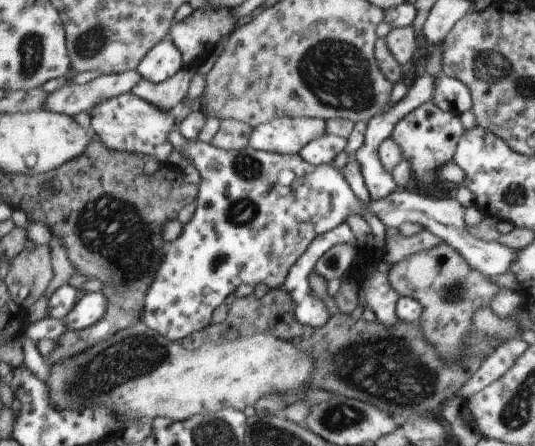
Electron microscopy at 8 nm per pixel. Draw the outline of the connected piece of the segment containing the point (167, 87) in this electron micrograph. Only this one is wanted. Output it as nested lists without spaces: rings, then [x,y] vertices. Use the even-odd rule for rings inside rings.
[[[182,68],[174,76],[158,84],[141,78],[131,92],[160,110],[172,112],[179,108],[187,96],[194,74],[195,71]]]

